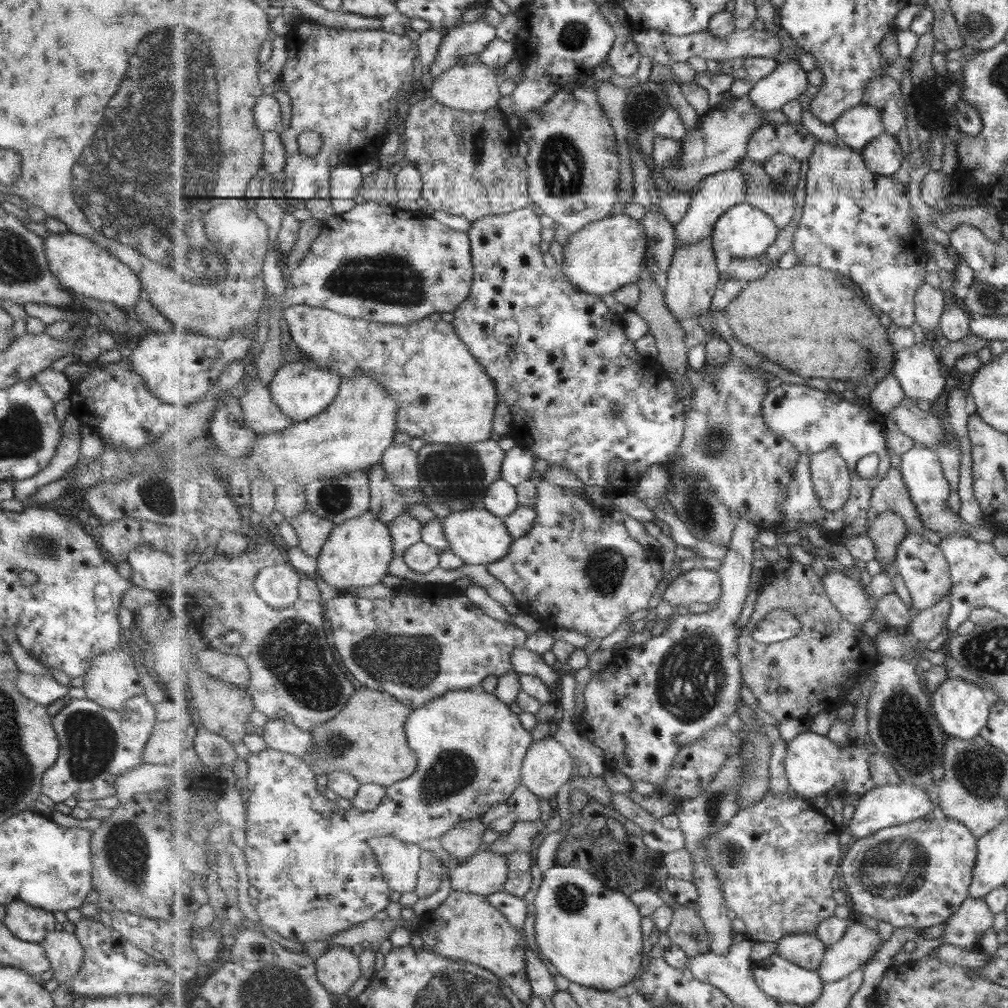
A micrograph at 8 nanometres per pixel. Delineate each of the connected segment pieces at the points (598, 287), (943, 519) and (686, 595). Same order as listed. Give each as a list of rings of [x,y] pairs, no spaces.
[[[619,212],[601,220],[589,223],[588,226],[573,235],[564,245],[564,258],[561,270],[565,276],[583,292],[597,296],[614,294],[626,284],[638,283],[646,268],[646,255],[650,240],[641,220]]]
[[[926,446],[913,447],[909,452],[901,457],[899,466],[904,481],[907,483],[911,498],[920,512],[921,520],[926,527],[942,534],[942,540],[950,536],[959,535],[960,537],[969,537],[972,527],[965,524],[957,512],[953,512],[948,506],[948,500],[951,496],[949,481],[945,478],[944,468],[941,464],[941,458],[933,449]]]
[[[697,566],[675,577],[662,594],[662,600],[668,600],[675,607],[701,603],[713,604],[724,592],[722,578],[718,569]]]

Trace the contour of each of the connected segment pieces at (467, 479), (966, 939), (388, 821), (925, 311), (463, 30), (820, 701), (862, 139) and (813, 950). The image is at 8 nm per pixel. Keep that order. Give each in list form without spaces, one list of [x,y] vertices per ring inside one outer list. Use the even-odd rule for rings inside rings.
[[[495,440],[455,444],[427,443],[419,450],[420,486],[431,501],[450,506],[453,511],[485,509],[485,490],[502,478],[502,464],[507,452]]]
[[[968,897],[961,908],[946,922],[942,936],[944,943],[959,946],[963,950],[978,946],[983,931],[992,927],[994,915],[982,898]]]
[[[461,689],[457,691],[449,691],[443,696],[430,700],[425,703],[424,707],[414,709],[411,715],[408,716],[405,723],[405,732],[408,736],[409,746],[416,752],[418,767],[417,772],[414,772],[408,779],[403,779],[395,785],[387,787],[387,796],[383,798],[381,806],[373,812],[361,812],[359,808],[352,807],[349,811],[339,809],[335,798],[329,793],[321,794],[316,790],[315,774],[312,766],[303,758],[288,753],[281,752],[277,749],[267,747],[267,750],[258,752],[257,754],[250,753],[249,757],[249,772],[246,783],[248,802],[247,829],[244,854],[246,855],[247,875],[249,882],[259,892],[258,903],[255,910],[260,918],[262,925],[269,927],[277,932],[281,937],[290,941],[307,943],[315,941],[329,942],[337,933],[347,931],[349,928],[356,927],[359,924],[365,923],[372,918],[375,918],[377,912],[387,910],[387,906],[395,896],[391,892],[388,881],[385,880],[384,872],[380,869],[376,853],[370,846],[370,841],[383,836],[393,836],[397,839],[408,842],[409,844],[419,844],[427,839],[441,839],[445,833],[449,833],[451,829],[455,829],[455,825],[469,820],[481,819],[482,816],[489,810],[511,799],[517,788],[522,785],[522,768],[524,767],[524,758],[528,754],[529,747],[533,744],[533,736],[530,730],[524,727],[520,716],[515,714],[505,702],[501,702],[495,694],[489,692],[473,692],[469,689]]]
[[[924,282],[916,294],[916,323],[919,324],[924,332],[932,334],[939,331],[940,322],[945,312],[945,289],[935,288],[928,282]]]
[[[485,20],[463,23],[446,31],[430,70],[433,81],[450,68],[456,66],[460,58],[468,54],[483,52],[487,45],[496,38],[495,27]]]
[[[781,559],[769,564],[763,571],[763,579],[756,597],[754,612],[744,625],[738,638],[738,657],[741,661],[741,672],[744,684],[758,700],[759,708],[768,712],[776,720],[783,722],[789,718],[809,721],[819,712],[831,712],[844,704],[844,699],[854,687],[857,687],[862,676],[869,674],[880,661],[875,643],[870,644],[871,632],[859,630],[832,603],[825,591],[823,579],[813,571],[811,565],[803,564],[796,559]],[[778,608],[792,612],[802,624],[801,632],[781,643],[763,644],[753,638],[753,631],[761,619]]]
[[[859,103],[833,125],[839,142],[861,152],[873,139],[886,133],[886,124],[877,108]]]
[[[792,933],[791,936],[781,938],[776,948],[779,956],[801,965],[801,968],[816,971],[821,966],[828,945],[815,935]]]

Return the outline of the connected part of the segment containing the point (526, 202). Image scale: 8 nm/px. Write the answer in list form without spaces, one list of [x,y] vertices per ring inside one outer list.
[[[435,97],[425,98],[409,111],[405,135],[405,160],[422,172],[422,203],[430,205],[433,210],[464,216],[473,223],[487,215],[511,212],[533,205],[526,157],[517,154],[521,136],[509,129],[507,116],[499,107],[473,113],[444,106]]]

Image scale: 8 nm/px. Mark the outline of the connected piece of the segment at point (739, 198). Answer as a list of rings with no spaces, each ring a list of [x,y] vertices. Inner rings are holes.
[[[735,169],[718,172],[716,175],[709,175],[702,180],[697,190],[691,195],[692,203],[687,214],[674,226],[676,234],[676,249],[682,244],[697,244],[712,236],[717,221],[731,207],[736,204],[745,203],[747,200],[748,184],[744,174]]]

